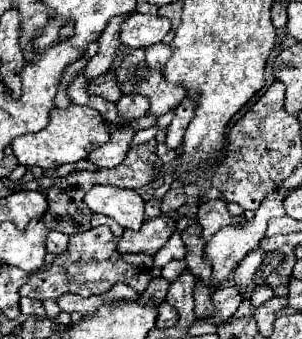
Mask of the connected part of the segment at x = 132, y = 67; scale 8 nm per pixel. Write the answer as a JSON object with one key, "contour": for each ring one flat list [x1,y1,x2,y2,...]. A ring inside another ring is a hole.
{"contour":[[151,44,151,46,145,46,145,48,137,48,137,50,131,50,121,62,119,66,115,68,115,76,117,76,117,84,121,88,121,94,127,96,127,94,141,94,141,96,147,96,149,98,149,114,151,116,163,116,167,114,169,110,175,110,185,92,183,92,182,86,171,86,165,80,163,76,163,66,167,62,167,58,171,56,169,52,169,46,167,44]]}

